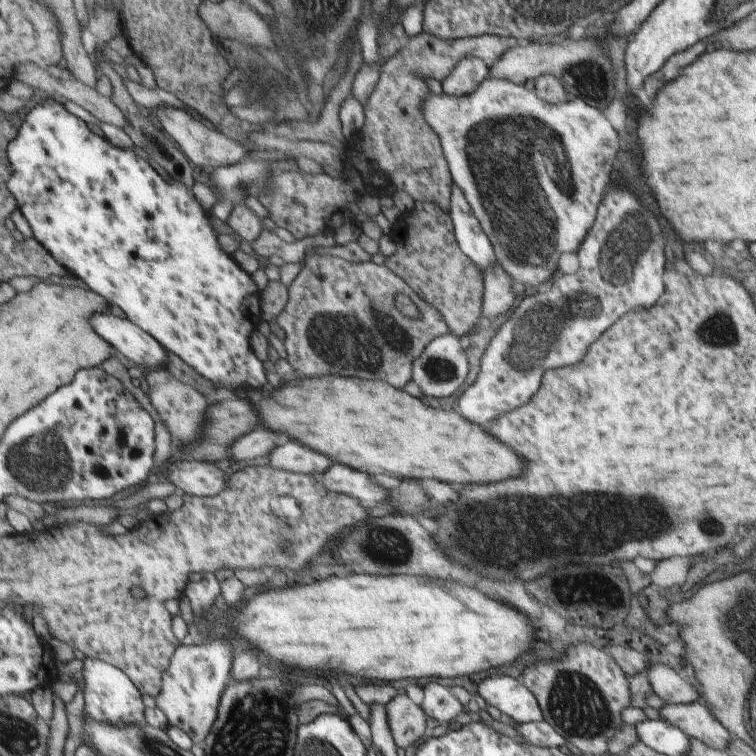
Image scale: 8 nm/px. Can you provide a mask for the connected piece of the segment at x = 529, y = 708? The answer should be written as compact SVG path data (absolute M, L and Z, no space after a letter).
M506 674L486 676L476 686L476 694L518 724L544 721L540 706L527 685Z

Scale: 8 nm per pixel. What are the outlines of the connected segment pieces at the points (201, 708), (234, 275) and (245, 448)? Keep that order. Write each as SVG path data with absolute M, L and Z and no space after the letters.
M224 640L181 646L171 670L163 680L163 691L156 698L157 706L166 714L169 724L184 730L192 738L197 750L205 747L208 735L216 724L222 693L230 684L230 650L230 643Z
M49 97L46 101L29 109L28 114L24 117L18 138L10 146L9 156L15 166L15 175L11 179L9 188L19 200L21 212L30 222L35 238L69 273L81 278L92 290L105 296L110 302L118 304L138 326L144 328L146 332L152 333L167 349L181 356L196 370L200 370L202 374L206 372L206 376L212 382L216 382L218 386L238 388L238 386L248 384L248 386L258 388L258 386L266 384L264 366L256 358L249 343L249 336L254 330L256 322L261 322L260 314L258 314L260 312L258 302L261 299L258 298L258 288L252 282L252 278L242 268L238 268L236 262L232 262L233 258L228 258L220 250L218 240L216 240L218 233L210 220L212 214L208 213L203 207L203 203L197 199L194 189L176 181L172 176L170 176L173 180L172 184L168 180L164 180L164 176L150 164L147 156L141 150L125 150L114 146L108 138L96 133L86 120L72 114L64 105L63 98Z
M258 426L256 430L250 430L246 436L242 436L240 440L236 440L236 444L232 444L230 459L236 462L246 462L246 460L254 460L254 458L262 458L266 456L272 448L282 446L288 442L286 436L282 434L274 434L270 430L264 430L262 426Z

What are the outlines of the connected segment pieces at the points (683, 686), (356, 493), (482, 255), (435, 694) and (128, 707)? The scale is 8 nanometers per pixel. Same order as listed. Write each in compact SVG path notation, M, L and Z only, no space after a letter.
M650 663L647 677L652 692L668 704L700 701L694 682L686 675L680 677L671 667L662 663Z
M330 466L322 474L318 474L317 482L327 490L341 495L346 495L364 506L377 505L389 495L384 487L381 487L366 473L356 472L346 466Z
M451 184L450 216L454 221L455 236L461 244L464 254L468 255L482 270L487 272L497 256L490 236L481 224L465 197L465 192L456 184Z
M430 683L423 690L424 698L422 698L420 708L427 718L445 725L462 711L462 704L452 696L449 688L438 683Z
M81 655L84 662L86 713L95 719L129 725L146 722L146 704L144 693L134 681L134 676L124 669L97 657Z

